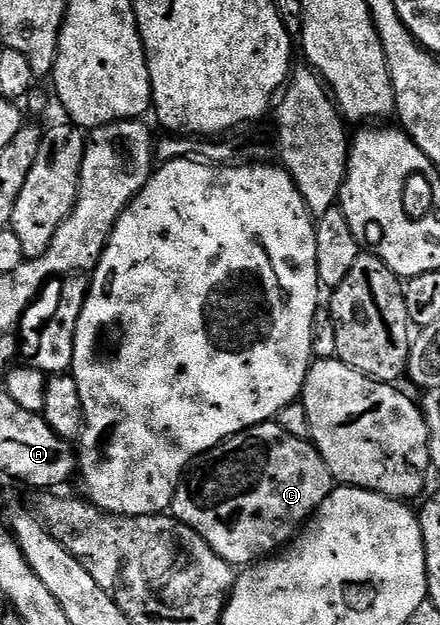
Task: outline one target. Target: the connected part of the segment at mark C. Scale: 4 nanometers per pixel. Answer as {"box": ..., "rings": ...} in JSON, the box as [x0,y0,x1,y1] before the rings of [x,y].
{"box":[170,422,334,566],"rings":[[[269,422],[267,424],[256,424],[253,428],[247,428],[245,432],[228,436],[221,444],[214,446],[209,452],[204,452],[202,455],[197,456],[184,469],[184,475],[181,476],[176,487],[176,493],[172,499],[170,512],[177,520],[194,529],[211,546],[214,554],[218,554],[226,563],[233,566],[251,566],[281,551],[299,533],[301,527],[316,515],[318,506],[322,506],[322,502],[326,502],[326,498],[331,494],[333,487],[334,481],[330,470],[326,466],[322,454],[316,449],[316,445],[312,443],[311,439],[290,434],[286,430],[282,430],[280,424]]]}

